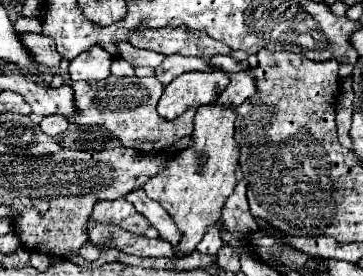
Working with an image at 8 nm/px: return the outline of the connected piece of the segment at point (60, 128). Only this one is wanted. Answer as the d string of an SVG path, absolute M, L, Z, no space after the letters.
M49 115L49 117L45 117L43 121L41 121L41 129L43 129L43 133L47 133L47 135L59 135L59 133L63 133L65 129L67 129L67 125L69 125L69 121L65 119L65 117L59 117L59 115Z

